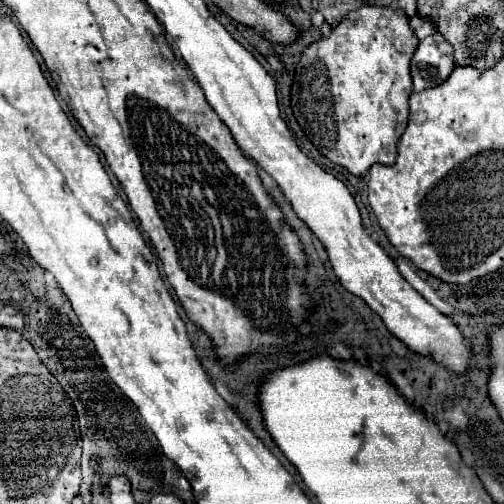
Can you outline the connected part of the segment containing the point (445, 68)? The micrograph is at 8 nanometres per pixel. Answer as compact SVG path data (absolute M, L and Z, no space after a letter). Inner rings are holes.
M430 35L420 41L414 57L412 57L412 81L414 91L424 91L428 87L436 87L448 79L454 63L454 49L452 45L440 35Z

